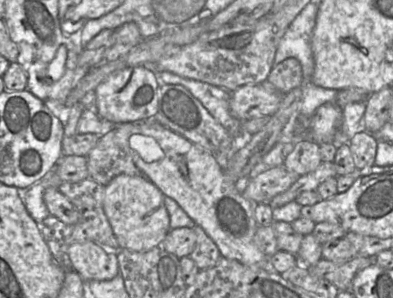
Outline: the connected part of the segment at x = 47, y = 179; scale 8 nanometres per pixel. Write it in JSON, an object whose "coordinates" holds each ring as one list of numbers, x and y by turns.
{"coordinates":[[55,164,38,182,30,187,18,189,28,213,38,225,50,215,43,199,45,190,50,187,57,188,60,184]]}

